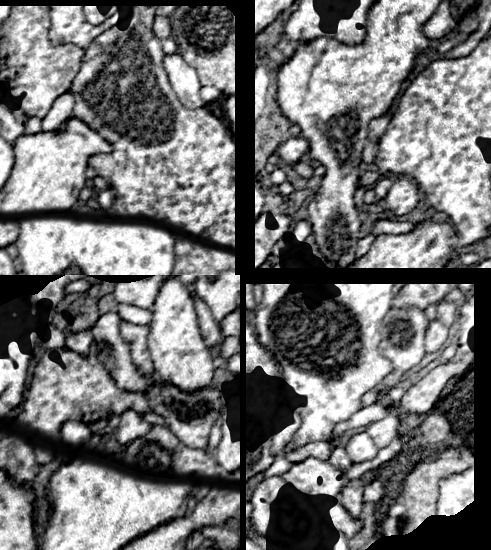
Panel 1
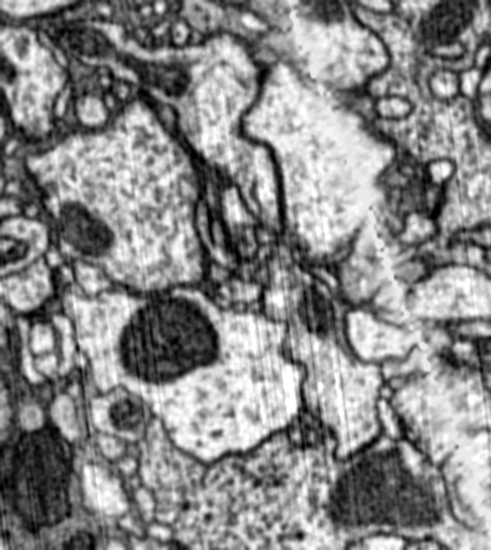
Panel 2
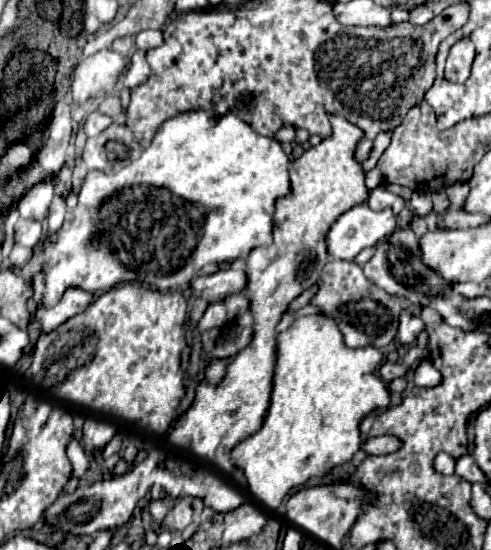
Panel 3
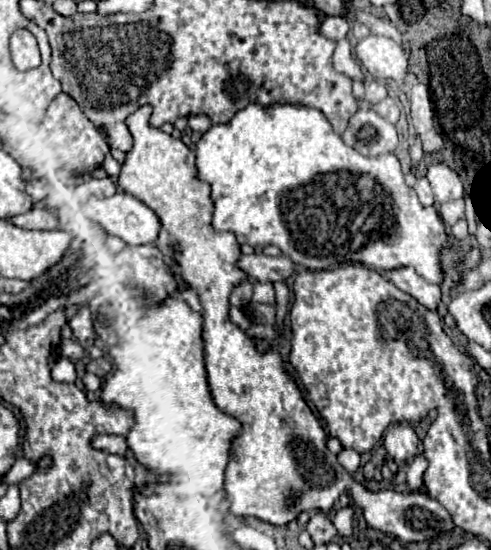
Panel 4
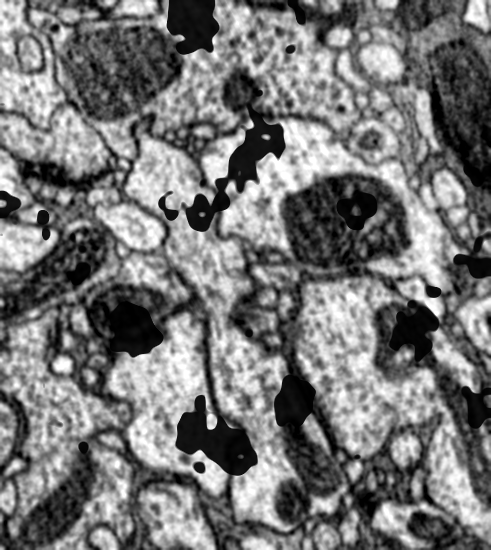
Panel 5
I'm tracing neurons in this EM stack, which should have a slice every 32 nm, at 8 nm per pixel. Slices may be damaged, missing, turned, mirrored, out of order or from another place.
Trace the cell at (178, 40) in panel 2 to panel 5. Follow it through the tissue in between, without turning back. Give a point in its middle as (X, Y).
(327, 538)

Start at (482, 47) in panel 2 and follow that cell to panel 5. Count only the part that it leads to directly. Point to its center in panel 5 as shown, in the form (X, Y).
(6, 501)

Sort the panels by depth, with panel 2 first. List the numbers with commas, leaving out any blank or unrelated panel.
2, 1, 3, 4, 5

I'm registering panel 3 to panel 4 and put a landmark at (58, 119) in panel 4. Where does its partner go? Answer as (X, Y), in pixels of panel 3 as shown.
(424, 130)

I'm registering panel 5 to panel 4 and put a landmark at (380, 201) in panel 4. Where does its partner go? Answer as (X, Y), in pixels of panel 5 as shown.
(383, 208)

